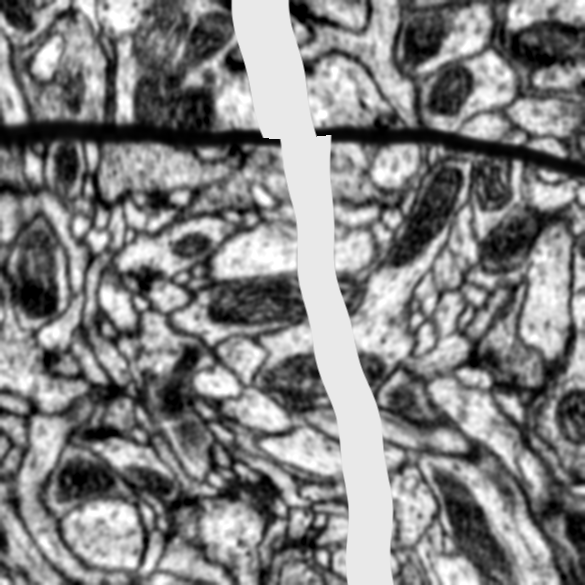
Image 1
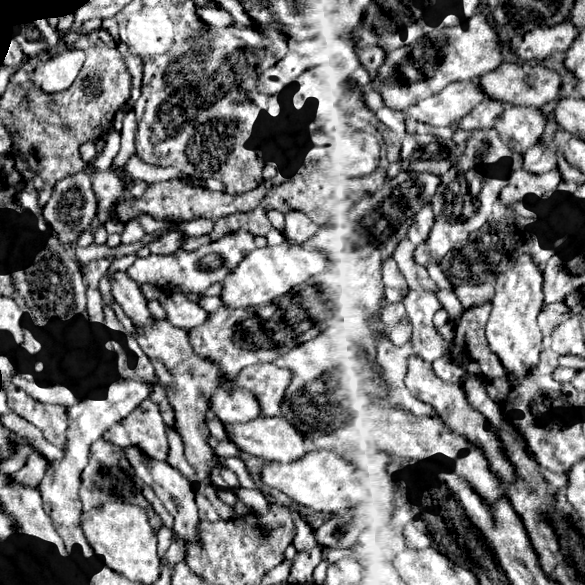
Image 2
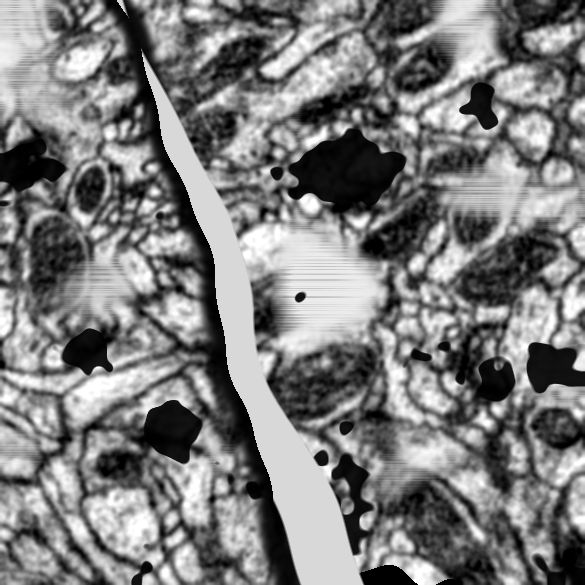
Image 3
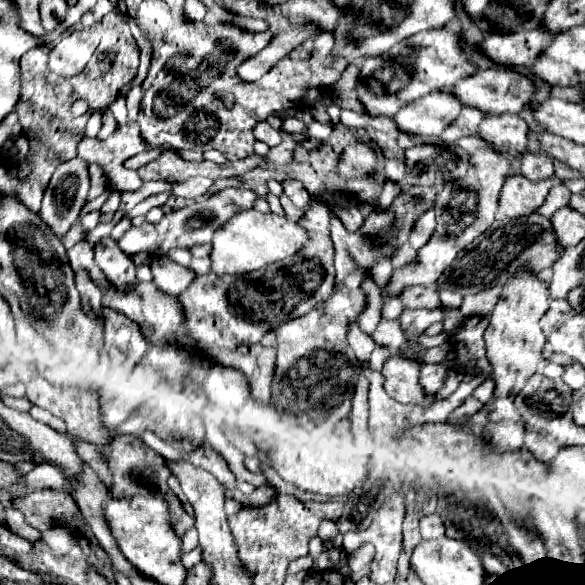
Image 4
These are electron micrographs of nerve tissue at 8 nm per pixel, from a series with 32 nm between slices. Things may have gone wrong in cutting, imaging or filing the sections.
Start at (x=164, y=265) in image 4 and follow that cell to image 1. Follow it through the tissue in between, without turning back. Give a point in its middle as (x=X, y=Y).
(x=165, y=297)

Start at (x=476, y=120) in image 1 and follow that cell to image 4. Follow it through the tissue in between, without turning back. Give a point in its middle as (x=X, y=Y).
(x=429, y=116)

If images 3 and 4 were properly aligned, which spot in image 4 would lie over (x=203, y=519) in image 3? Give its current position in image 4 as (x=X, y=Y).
(x=219, y=538)

